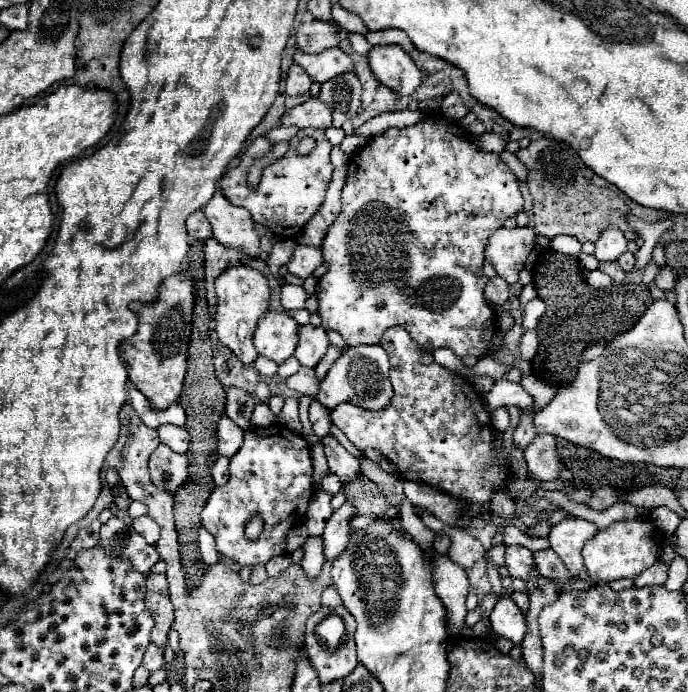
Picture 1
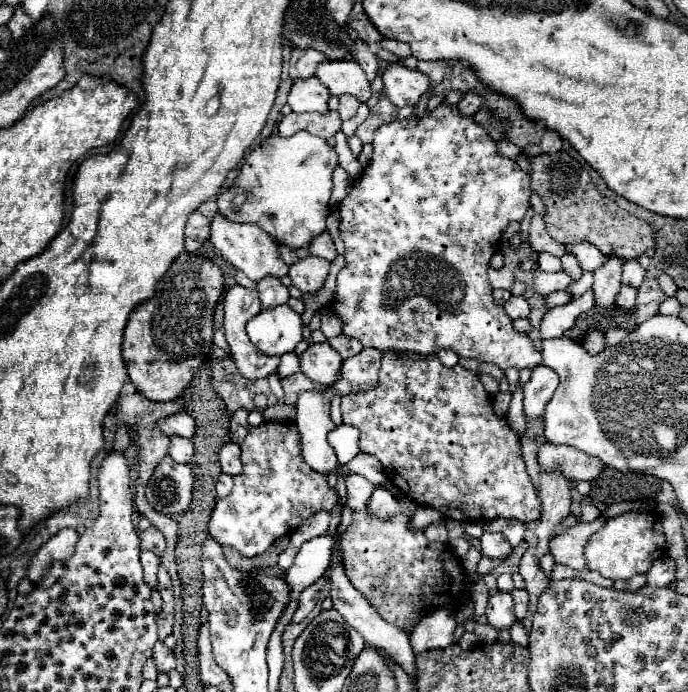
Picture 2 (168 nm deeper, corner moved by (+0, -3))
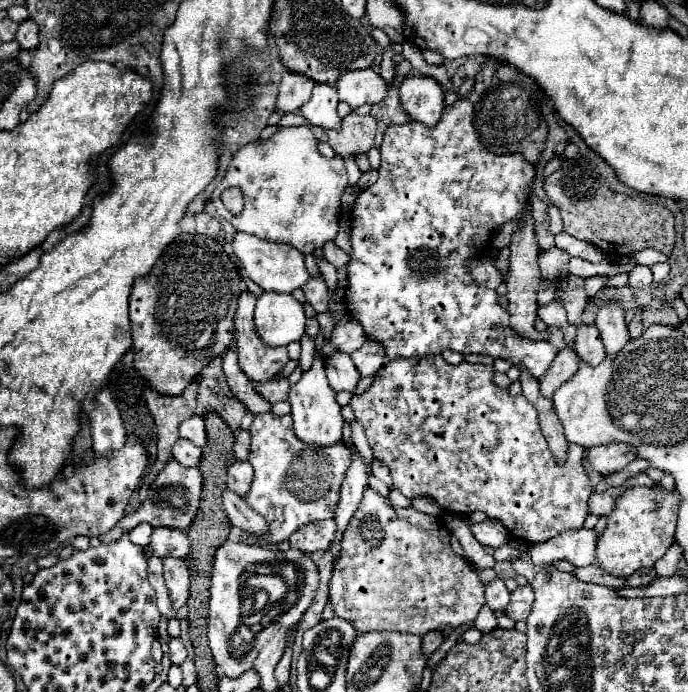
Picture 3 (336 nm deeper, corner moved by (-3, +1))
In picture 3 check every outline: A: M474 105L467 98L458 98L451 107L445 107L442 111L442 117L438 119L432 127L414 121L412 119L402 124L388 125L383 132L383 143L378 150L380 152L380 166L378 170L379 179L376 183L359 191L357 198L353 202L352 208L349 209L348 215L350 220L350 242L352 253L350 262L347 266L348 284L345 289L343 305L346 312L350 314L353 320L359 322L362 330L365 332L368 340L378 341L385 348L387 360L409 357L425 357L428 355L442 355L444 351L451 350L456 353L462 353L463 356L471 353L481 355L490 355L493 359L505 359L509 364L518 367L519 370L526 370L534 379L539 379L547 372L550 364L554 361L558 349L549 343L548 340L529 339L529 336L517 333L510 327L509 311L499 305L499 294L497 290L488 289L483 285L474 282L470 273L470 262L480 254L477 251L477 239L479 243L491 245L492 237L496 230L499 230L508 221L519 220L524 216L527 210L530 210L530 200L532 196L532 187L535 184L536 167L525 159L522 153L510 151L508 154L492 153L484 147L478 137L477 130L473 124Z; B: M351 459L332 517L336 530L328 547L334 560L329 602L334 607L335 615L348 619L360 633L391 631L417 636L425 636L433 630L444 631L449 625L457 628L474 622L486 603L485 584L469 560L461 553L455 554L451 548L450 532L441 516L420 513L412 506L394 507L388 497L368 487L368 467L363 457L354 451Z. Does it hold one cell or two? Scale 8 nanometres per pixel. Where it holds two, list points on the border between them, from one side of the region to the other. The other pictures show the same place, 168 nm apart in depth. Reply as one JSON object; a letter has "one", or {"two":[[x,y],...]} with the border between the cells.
{"A":"one","B":{"two":[[367,485],[362,492],[359,505],[348,520],[340,540],[340,557],[334,562]]}}

